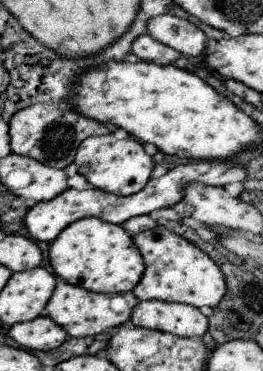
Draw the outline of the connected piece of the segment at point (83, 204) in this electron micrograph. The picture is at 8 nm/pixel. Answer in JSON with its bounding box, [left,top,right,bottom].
[24,160,245,243]

